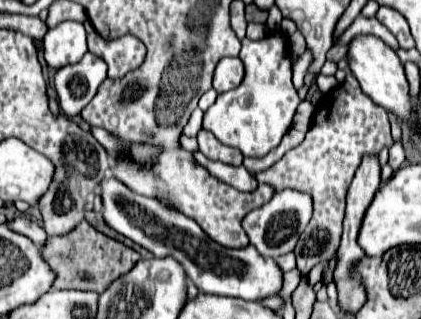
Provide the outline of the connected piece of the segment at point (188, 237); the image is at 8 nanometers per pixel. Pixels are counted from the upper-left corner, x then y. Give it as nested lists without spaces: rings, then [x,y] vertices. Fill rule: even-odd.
[[[115,177],[103,179],[99,185],[103,201],[103,219],[119,235],[131,239],[155,257],[173,257],[185,269],[185,275],[203,293],[239,297],[245,301],[261,301],[275,295],[283,285],[283,273],[273,259],[265,259],[253,245],[241,249],[227,249],[217,245],[191,217],[169,209],[157,199],[149,199],[133,193]]]

